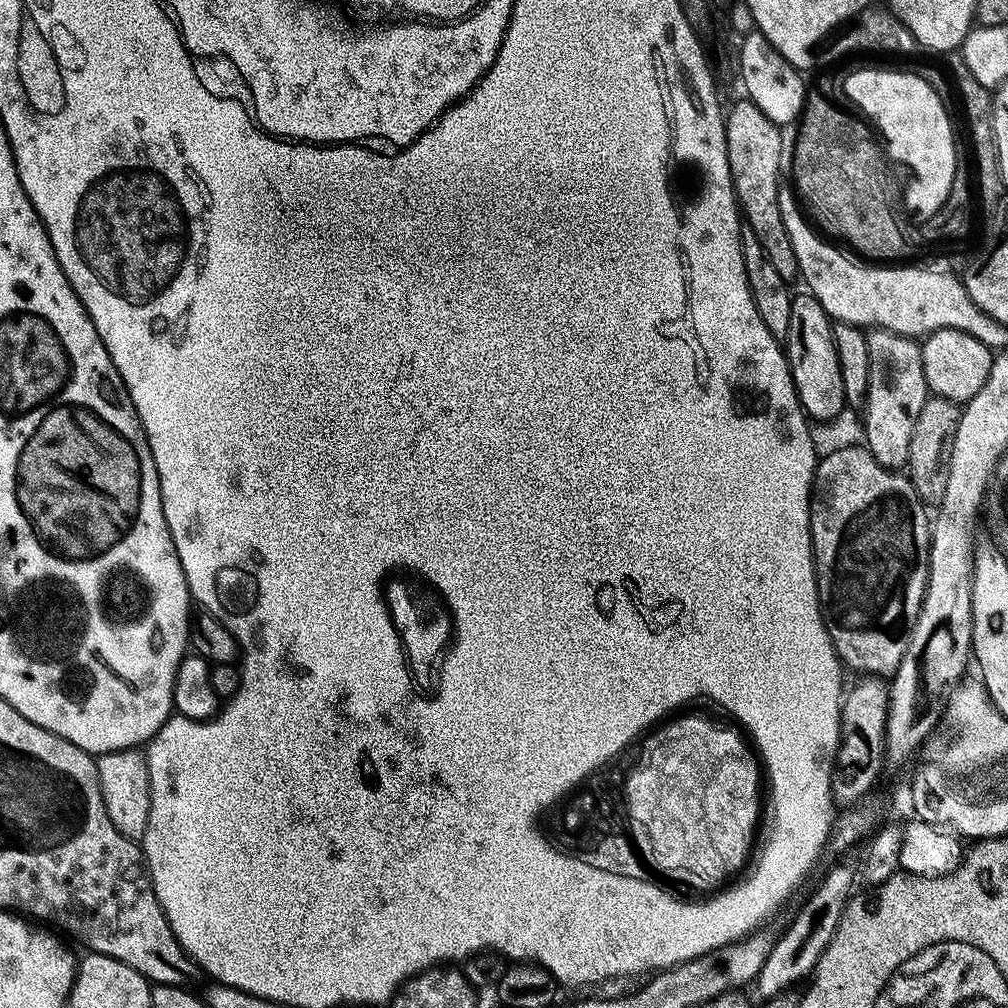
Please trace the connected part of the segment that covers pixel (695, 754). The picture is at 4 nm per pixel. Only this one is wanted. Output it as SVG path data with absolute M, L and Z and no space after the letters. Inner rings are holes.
M704 714L696 720L680 720L680 724L664 728L660 736L648 740L644 760L640 760L640 768L636 768L632 784L628 784L632 824L636 824L636 840L640 840L644 856L648 856L656 868L664 868L664 872L701 884L701 888L720 884L732 868L740 868L740 860L744 860L744 852L748 852L748 840L752 840L752 824L762 824L762 764L753 745L732 728L715 724Z

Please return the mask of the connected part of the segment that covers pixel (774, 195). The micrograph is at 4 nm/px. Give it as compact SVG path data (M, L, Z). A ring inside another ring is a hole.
M741 98L731 109L727 109L724 117L724 133L726 134L726 150L730 162L732 188L736 192L736 202L742 213L743 223L762 242L762 250L766 250L766 258L774 262L778 274L789 282L797 279L800 267L798 258L794 258L794 245L790 243L790 234L786 234L786 226L782 226L782 210L778 210L778 190L782 187L780 180L780 159L786 156L786 140L780 137L781 125L766 118L758 106L747 98Z

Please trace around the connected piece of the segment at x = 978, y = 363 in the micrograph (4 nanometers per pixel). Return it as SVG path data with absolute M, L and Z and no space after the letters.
M938 328L934 332L929 332L923 341L920 353L922 354L924 377L928 383L929 393L932 396L940 396L943 400L955 400L957 402L967 402L978 394L980 389L982 389L983 383L986 382L987 376L990 374L994 357L985 344L978 342L978 338L974 338L957 328Z

